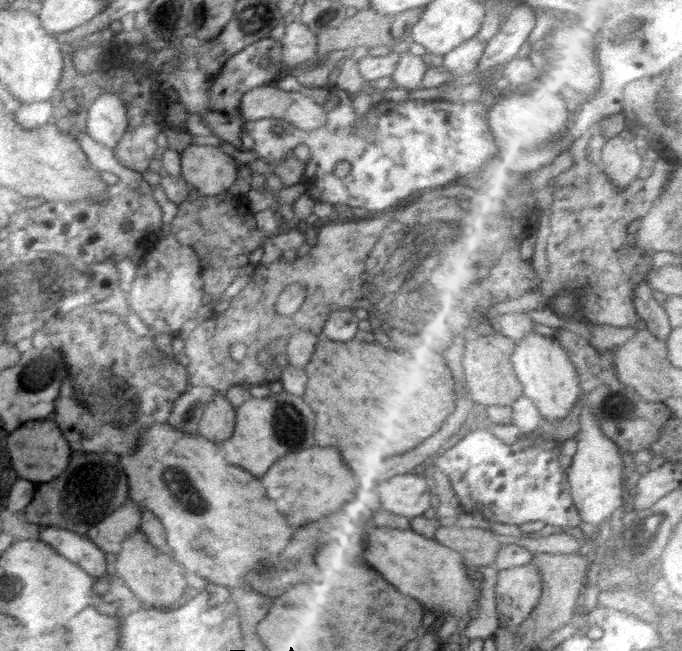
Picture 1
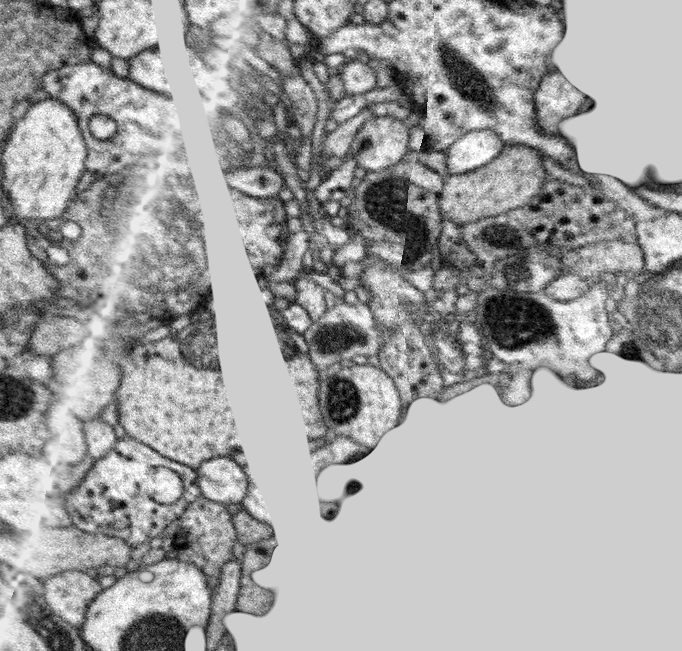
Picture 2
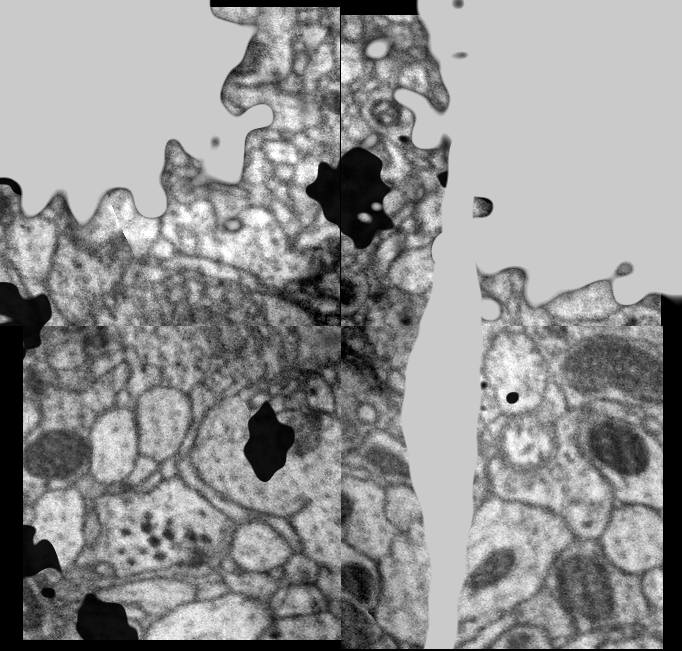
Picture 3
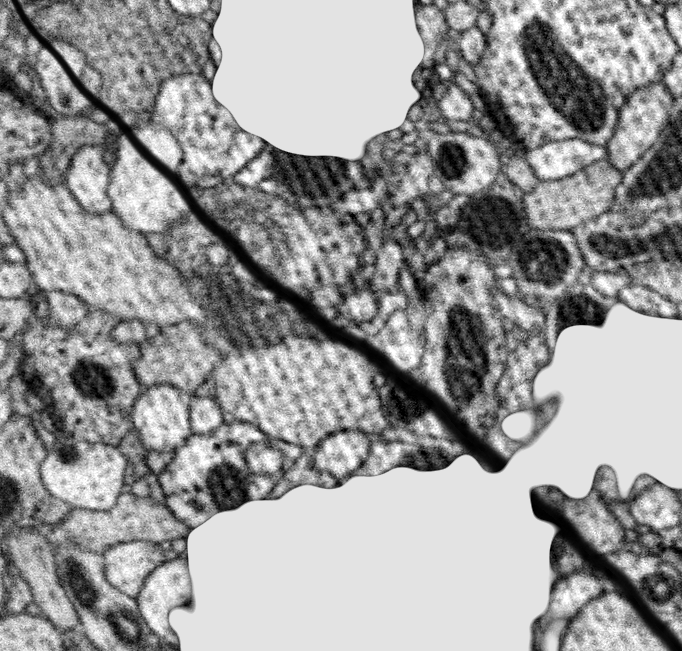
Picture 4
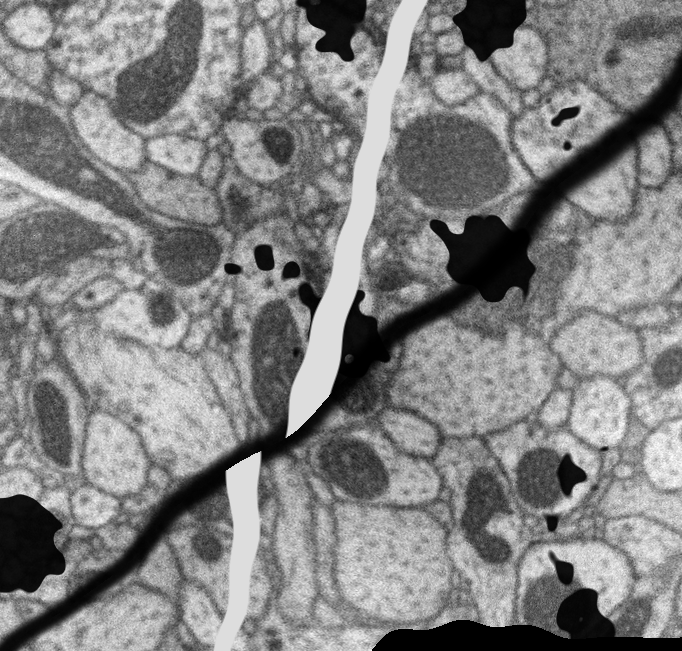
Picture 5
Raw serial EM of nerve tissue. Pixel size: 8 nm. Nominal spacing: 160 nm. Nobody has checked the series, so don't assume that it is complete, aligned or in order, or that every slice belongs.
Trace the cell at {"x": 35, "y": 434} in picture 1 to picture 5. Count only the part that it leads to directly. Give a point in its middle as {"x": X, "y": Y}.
{"x": 116, "y": 459}

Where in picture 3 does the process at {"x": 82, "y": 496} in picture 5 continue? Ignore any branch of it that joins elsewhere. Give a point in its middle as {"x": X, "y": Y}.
{"x": 658, "y": 590}

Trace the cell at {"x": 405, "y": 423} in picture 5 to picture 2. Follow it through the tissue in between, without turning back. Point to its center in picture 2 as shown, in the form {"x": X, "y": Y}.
{"x": 221, "y": 481}

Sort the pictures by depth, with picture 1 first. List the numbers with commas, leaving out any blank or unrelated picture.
1, 3, 2, 4, 5

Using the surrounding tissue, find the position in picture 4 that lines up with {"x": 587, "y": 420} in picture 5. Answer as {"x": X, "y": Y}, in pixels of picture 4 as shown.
{"x": 174, "y": 438}

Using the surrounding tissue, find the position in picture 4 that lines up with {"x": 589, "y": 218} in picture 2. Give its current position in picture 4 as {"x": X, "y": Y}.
{"x": 677, "y": 229}

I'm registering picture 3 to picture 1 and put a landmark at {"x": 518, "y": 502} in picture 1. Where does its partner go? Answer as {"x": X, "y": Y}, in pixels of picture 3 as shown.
{"x": 138, "y": 551}

